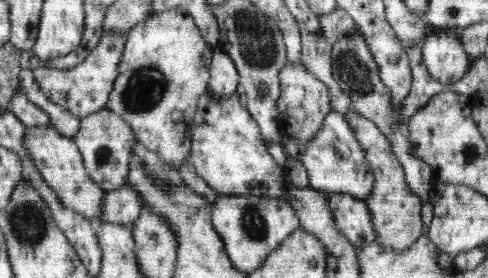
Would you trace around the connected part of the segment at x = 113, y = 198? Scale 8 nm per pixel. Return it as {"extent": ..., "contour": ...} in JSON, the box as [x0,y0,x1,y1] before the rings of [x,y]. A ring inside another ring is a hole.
{"extent":[97,183,145,229],"contour":[[[126,183],[119,189],[111,190],[105,194],[103,207],[97,222],[114,223],[124,225],[131,229],[140,213],[145,210],[139,194]]]}

